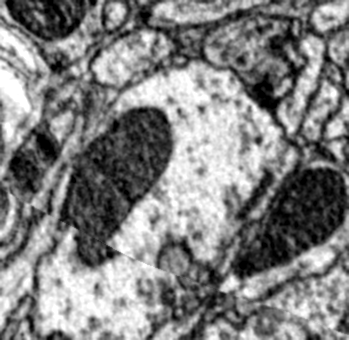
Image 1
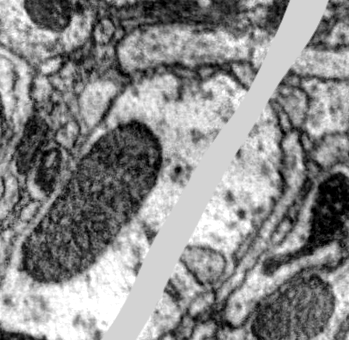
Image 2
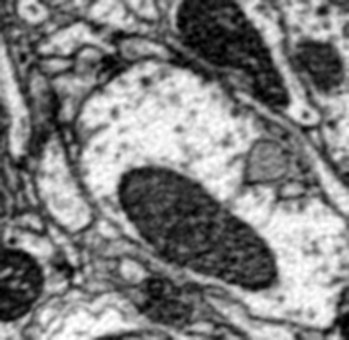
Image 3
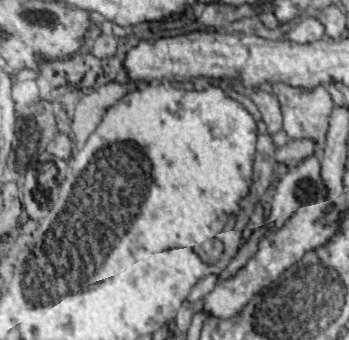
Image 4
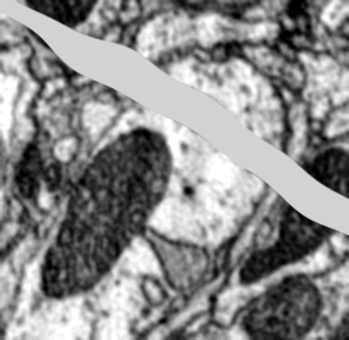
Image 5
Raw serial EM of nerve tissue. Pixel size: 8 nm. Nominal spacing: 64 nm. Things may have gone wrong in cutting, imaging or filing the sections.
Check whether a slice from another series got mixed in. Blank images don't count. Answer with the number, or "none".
none

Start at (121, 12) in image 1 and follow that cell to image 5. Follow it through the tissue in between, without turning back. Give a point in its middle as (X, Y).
(131, 11)

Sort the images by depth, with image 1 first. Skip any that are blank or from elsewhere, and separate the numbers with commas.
1, 3, 5, 2, 4

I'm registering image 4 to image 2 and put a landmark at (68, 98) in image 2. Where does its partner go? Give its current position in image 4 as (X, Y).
(60, 107)

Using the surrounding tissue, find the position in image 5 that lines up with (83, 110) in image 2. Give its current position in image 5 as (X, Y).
(82, 127)

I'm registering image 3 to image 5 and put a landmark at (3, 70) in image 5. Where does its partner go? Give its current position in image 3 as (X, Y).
(59, 333)

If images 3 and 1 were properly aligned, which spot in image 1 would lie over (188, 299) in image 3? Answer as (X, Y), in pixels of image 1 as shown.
(36, 183)

